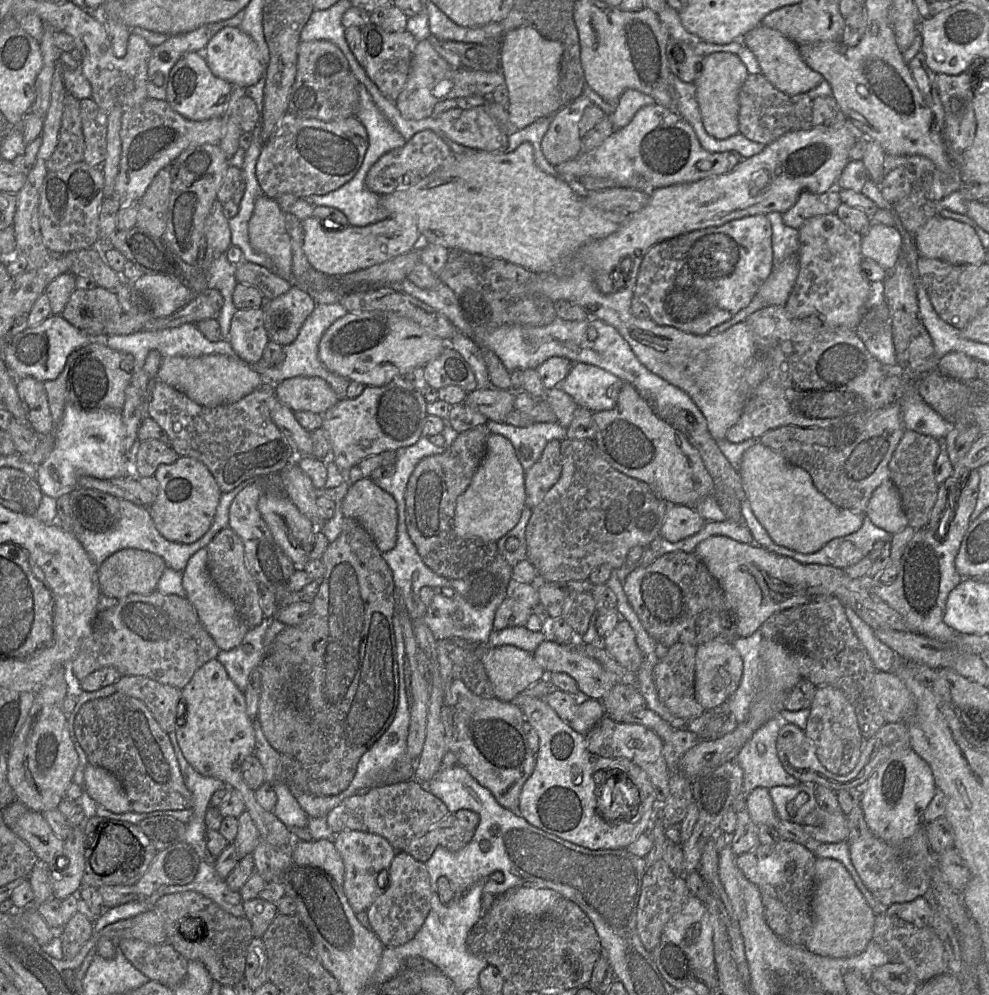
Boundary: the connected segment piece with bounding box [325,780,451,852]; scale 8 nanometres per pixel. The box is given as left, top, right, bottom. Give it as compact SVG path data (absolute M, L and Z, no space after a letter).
M408 780L347 797L325 818L334 834L351 830L377 834L390 842L396 851L402 852L413 839L425 834L449 814L447 806L424 789L421 782Z

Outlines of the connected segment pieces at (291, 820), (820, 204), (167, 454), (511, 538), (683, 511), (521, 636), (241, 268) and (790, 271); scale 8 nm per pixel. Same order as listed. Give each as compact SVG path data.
M281 781L273 785L277 796L277 802L273 809L273 814L287 828L300 827L304 828L308 823L308 815L296 801L286 782Z
M837 188L822 194L803 193L790 209L782 213L782 220L786 226L798 230L812 217L834 213L840 203Z
M156 439L141 441L135 452L134 475L138 478L153 476L160 464L172 464L177 458L170 445Z
M526 506L516 526L497 541L498 553L512 567L528 559L526 551L526 527L531 518L532 511L533 509Z
M668 504L660 535L678 542L699 532L706 521L690 506Z
M525 626L508 627L493 630L484 645L489 648L513 645L533 653L543 641L548 639L548 633L546 630L533 632Z
M242 261L238 265L236 280L238 283L256 287L262 293L265 301L275 299L292 287L288 280L274 271L247 261Z
M790 255L781 263L775 264L756 295L761 297L767 306L783 306L789 297L797 275L797 255Z

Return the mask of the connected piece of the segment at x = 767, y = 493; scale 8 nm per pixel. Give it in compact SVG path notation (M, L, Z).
M759 442L743 454L739 474L754 515L772 540L780 546L801 553L815 552L834 538L856 532L863 524L863 514L834 505L816 489L806 470L791 464L783 456Z

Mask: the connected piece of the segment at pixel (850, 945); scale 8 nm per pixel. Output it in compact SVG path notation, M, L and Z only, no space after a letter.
M817 857L814 865L816 885L811 901L812 929L805 948L811 953L846 958L860 954L873 938L876 915L855 881L839 861Z

